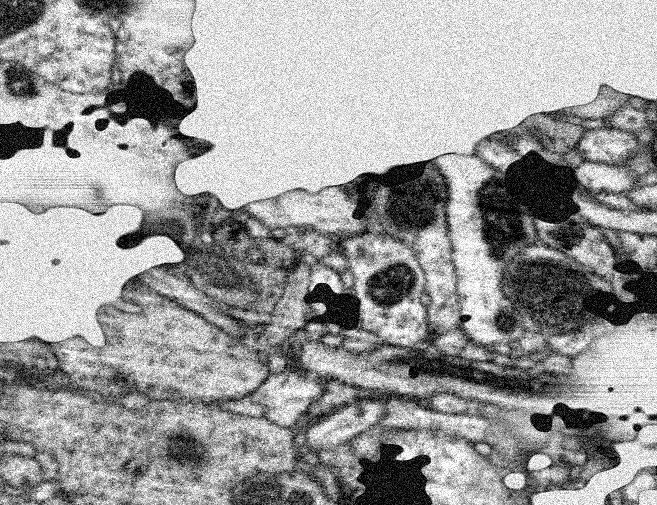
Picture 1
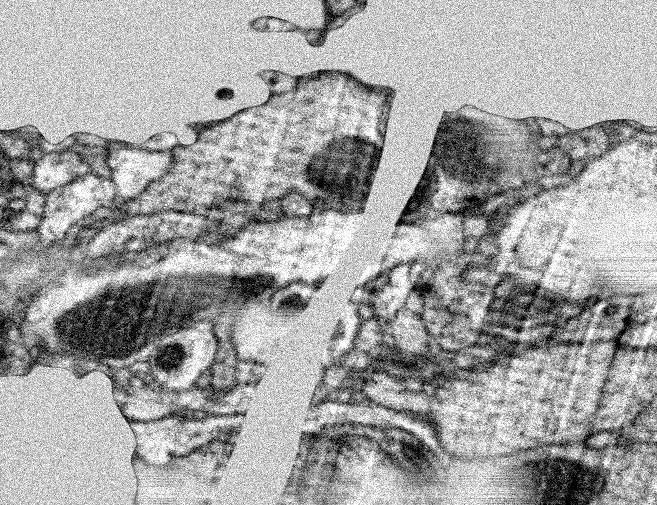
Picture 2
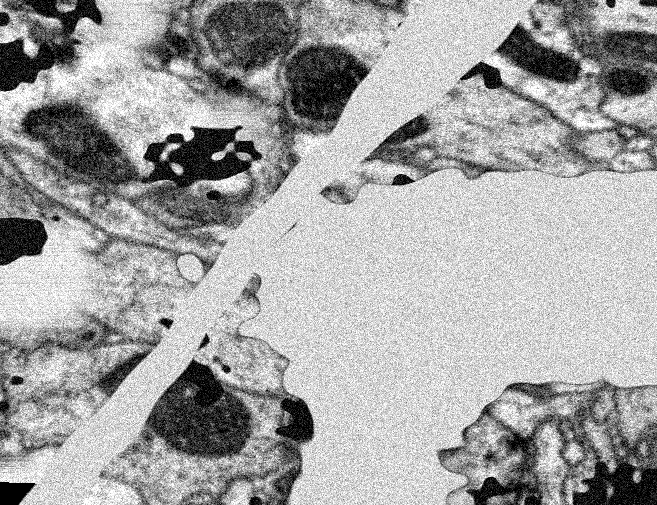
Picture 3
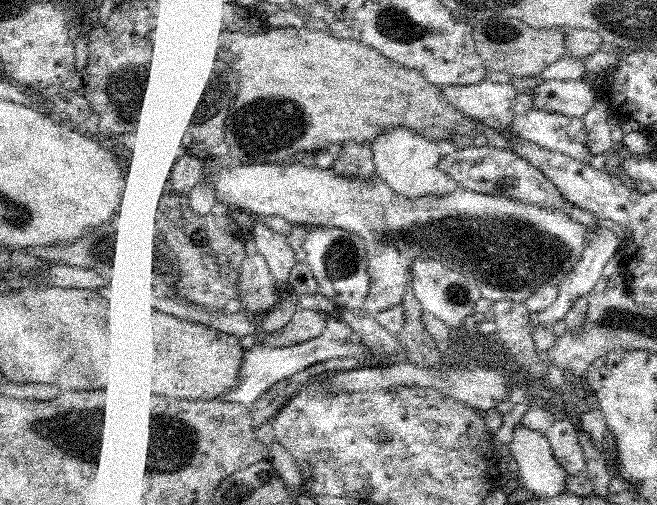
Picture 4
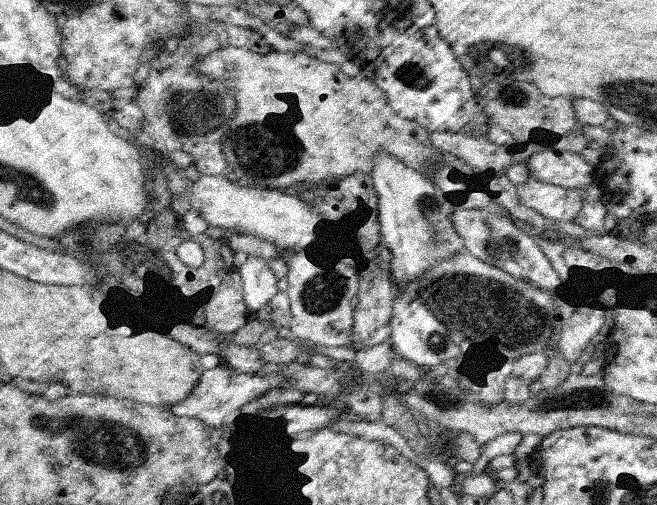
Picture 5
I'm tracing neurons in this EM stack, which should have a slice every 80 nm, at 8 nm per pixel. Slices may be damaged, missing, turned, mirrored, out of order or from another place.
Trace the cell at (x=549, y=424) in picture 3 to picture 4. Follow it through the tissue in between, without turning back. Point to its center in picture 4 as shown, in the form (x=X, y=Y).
(x=541, y=474)

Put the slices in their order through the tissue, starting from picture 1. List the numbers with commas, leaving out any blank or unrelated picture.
1, 5, 4, 2, 3

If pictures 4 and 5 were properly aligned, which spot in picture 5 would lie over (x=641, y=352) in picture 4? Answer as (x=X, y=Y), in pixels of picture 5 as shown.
(x=608, y=435)

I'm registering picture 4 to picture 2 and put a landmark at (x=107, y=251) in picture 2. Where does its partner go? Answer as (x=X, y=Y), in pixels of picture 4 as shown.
(x=527, y=185)

